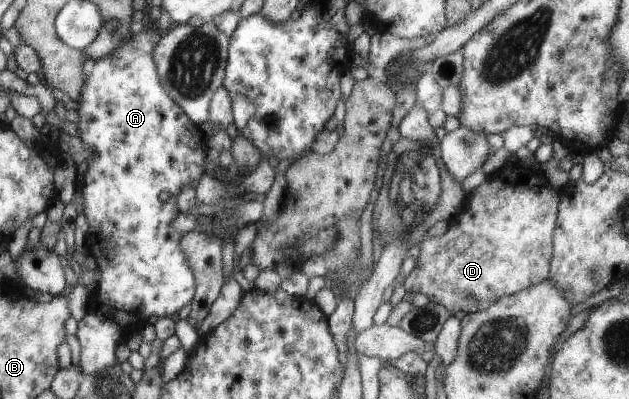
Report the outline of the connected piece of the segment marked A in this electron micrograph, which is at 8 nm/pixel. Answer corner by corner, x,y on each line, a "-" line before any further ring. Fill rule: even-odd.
146,19
138,32
131,34
127,39
122,39
111,53
99,59
89,59
90,62
86,62
86,66
81,66
82,70
86,70
86,86
81,86
81,94
75,100
77,106
75,125
79,132
77,137
93,151
93,157
86,160
87,169
82,178
81,206
88,225
85,233
86,250
90,256
94,257
99,269
95,292
88,297
87,311
77,321
75,331
80,348
79,372
82,374
96,376
96,373
104,372
105,368
114,366
114,358
118,358
118,346
122,346
122,343
126,343
127,339
130,338
131,334
126,336
126,330
134,330
134,328
146,330
146,323
157,315
162,316
176,312
180,316
184,316
188,310
188,302
194,296
193,270
180,246
180,234
183,232
178,230
178,214
182,214
182,206
178,206
178,194
182,194
182,190
186,190
186,184
196,186
197,182
202,182
202,178
206,178
206,162
210,162
210,134
206,134
206,126
192,122
189,115
177,105
177,102
173,101
173,98
170,98
170,95
161,85
154,62
154,52
163,32
156,28
155,23

